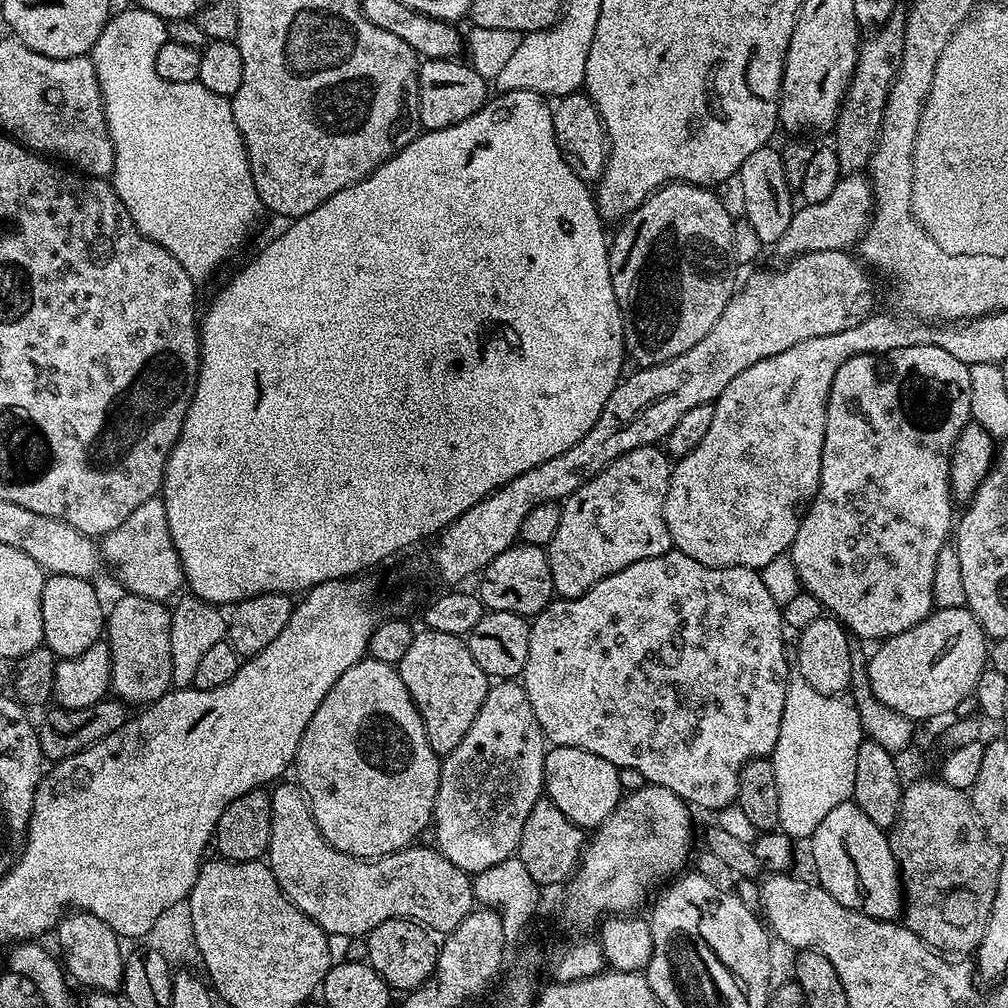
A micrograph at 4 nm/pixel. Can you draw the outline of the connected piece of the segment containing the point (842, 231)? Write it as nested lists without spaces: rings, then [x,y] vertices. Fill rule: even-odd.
[[[864,174],[841,175],[838,186],[834,194],[830,194],[830,198],[825,198],[823,202],[804,204],[793,211],[790,227],[775,244],[775,251],[780,251],[784,258],[791,258],[799,256],[801,252],[851,249],[867,230],[872,219],[873,207],[874,197],[869,177]]]

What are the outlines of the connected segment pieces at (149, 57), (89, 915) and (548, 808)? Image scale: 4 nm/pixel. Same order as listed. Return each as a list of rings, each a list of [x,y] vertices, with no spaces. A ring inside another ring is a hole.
[[[139,6],[118,12],[109,15],[90,53],[116,155],[110,183],[143,236],[174,254],[192,280],[203,282],[251,234],[262,213],[242,134],[238,122],[234,122],[232,102],[229,97],[214,94],[214,90],[206,90],[199,80],[166,82],[166,78],[158,78],[154,58],[168,40],[166,21]]]
[[[72,910],[60,917],[54,932],[55,935],[60,935],[59,955],[62,957],[63,967],[75,983],[77,980],[78,983],[85,984],[85,989],[98,992],[121,991],[126,952],[125,949],[120,949],[121,937],[110,930],[110,926],[102,922],[102,918],[98,918],[93,912]]]
[[[541,798],[530,810],[530,816],[522,826],[518,857],[539,886],[560,883],[563,885],[576,871],[582,859],[585,843],[585,829],[570,822],[570,818],[566,818],[566,814],[562,814],[562,810],[558,810],[558,806],[554,806],[552,800]]]

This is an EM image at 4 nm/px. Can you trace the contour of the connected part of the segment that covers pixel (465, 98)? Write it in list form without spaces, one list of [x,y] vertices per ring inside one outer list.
[[[453,58],[450,60],[425,59],[420,65],[418,74],[418,114],[420,115],[421,129],[433,132],[442,130],[446,126],[454,126],[470,114],[474,114],[490,99],[489,81],[479,76],[468,62]]]

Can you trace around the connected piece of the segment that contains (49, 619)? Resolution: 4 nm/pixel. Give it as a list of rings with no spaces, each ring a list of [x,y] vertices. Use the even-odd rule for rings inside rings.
[[[49,575],[42,586],[43,647],[52,651],[60,660],[74,659],[89,650],[106,632],[106,608],[100,605],[92,580],[77,576]]]

